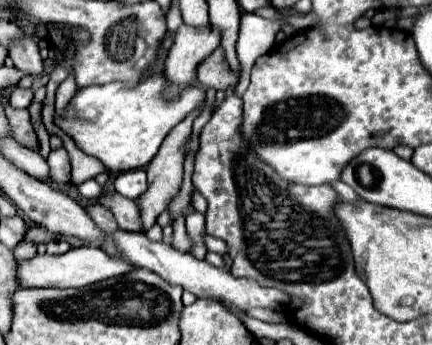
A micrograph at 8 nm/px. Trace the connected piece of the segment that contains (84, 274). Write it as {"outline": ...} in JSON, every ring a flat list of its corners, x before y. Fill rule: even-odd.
{"outline":[[80,246,60,256,38,254,28,262,20,262,18,280,22,288,84,288,84,286,90,286,90,284,96,284,108,278,116,278,120,274,128,274,132,270,134,266,126,262,124,258,110,256,102,248,96,248,96,246]]}

